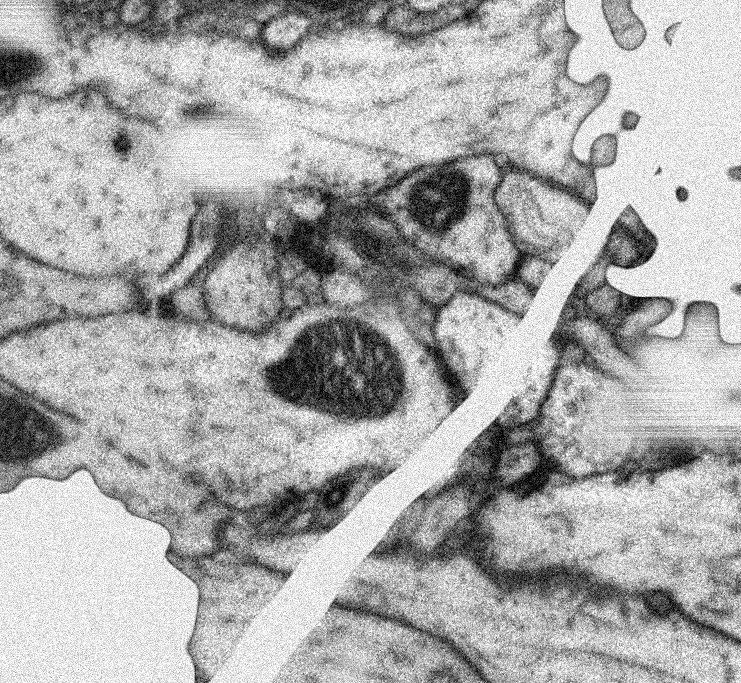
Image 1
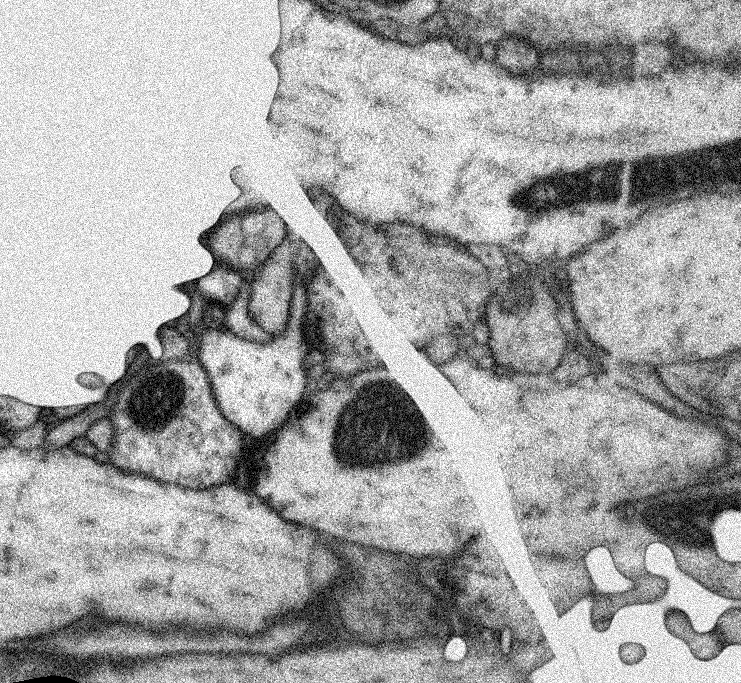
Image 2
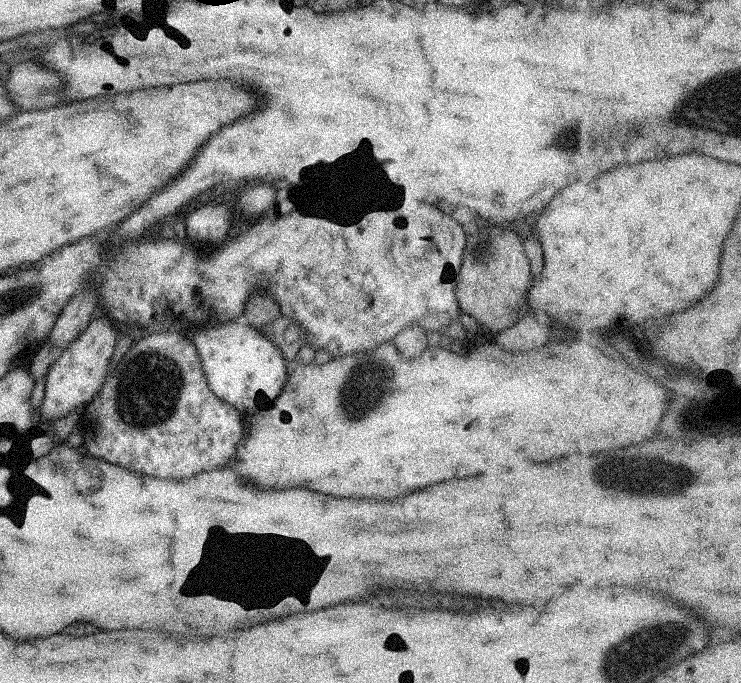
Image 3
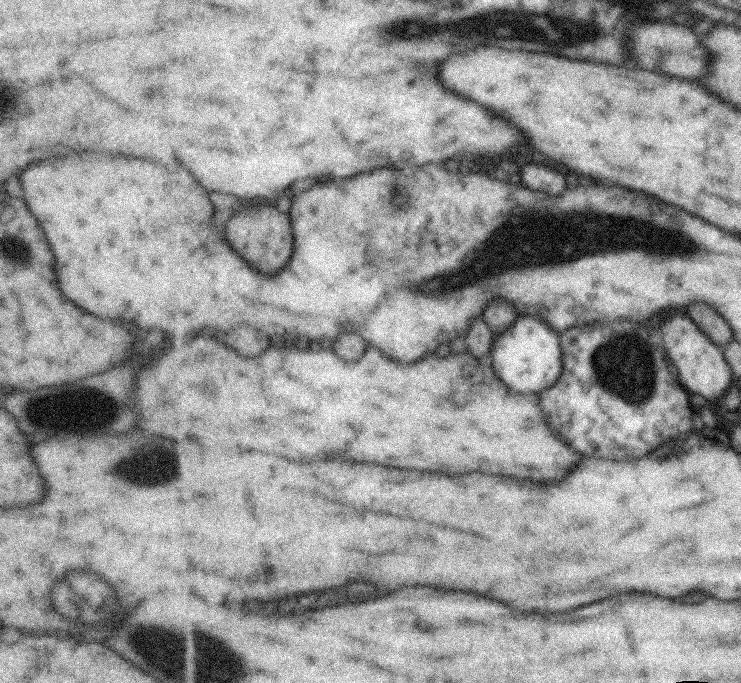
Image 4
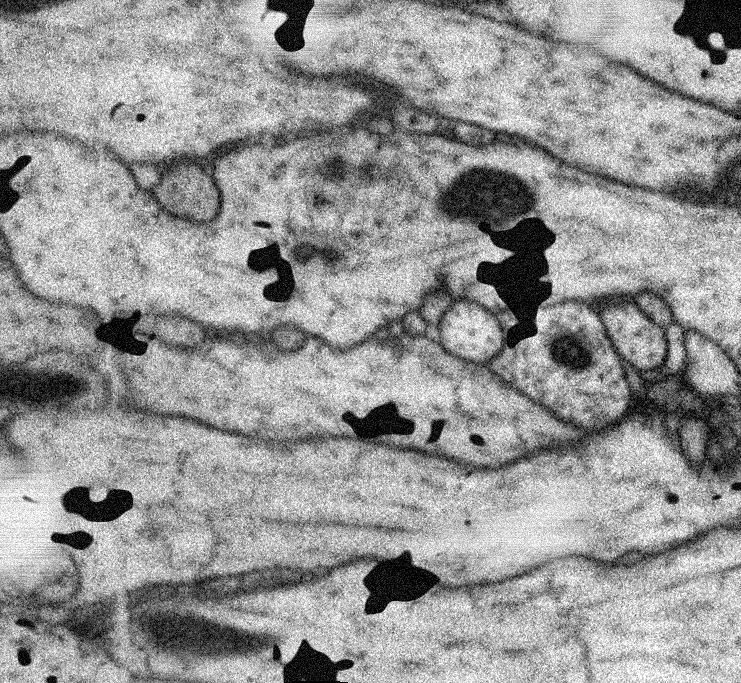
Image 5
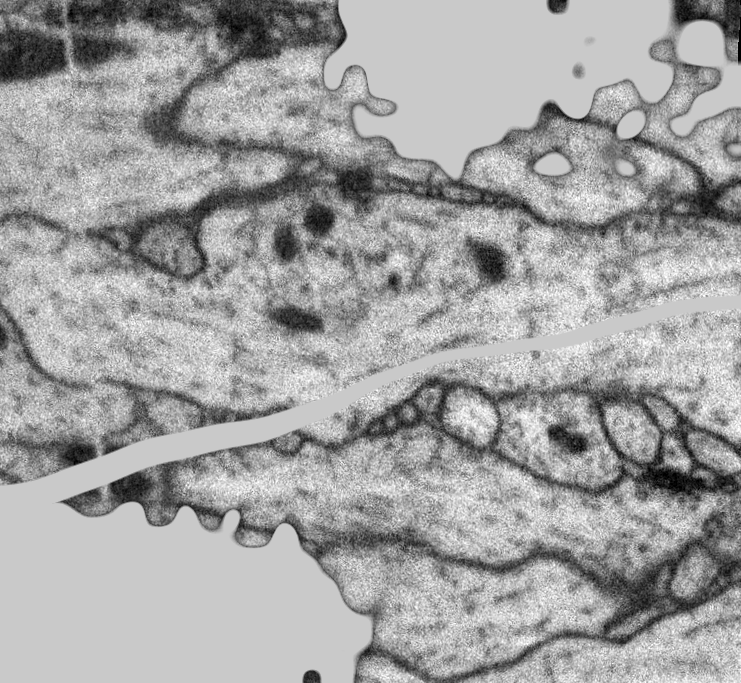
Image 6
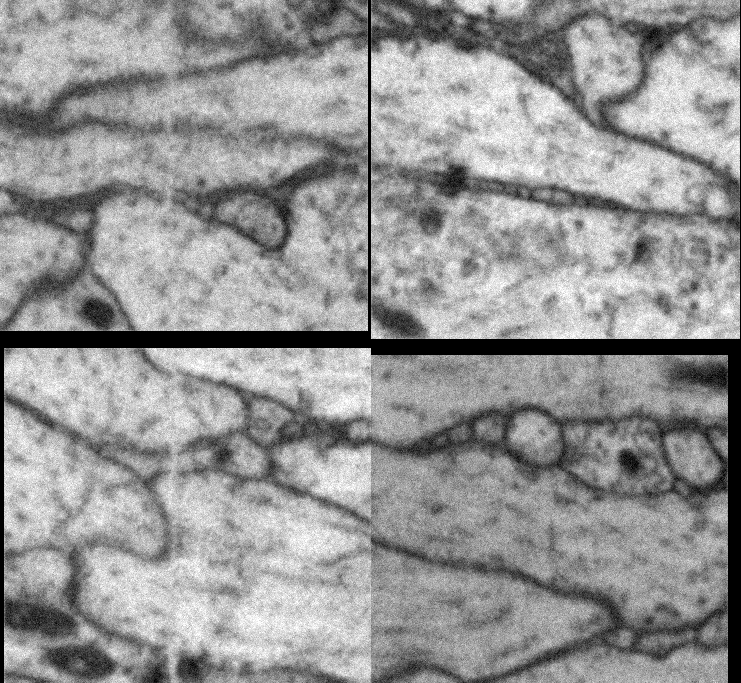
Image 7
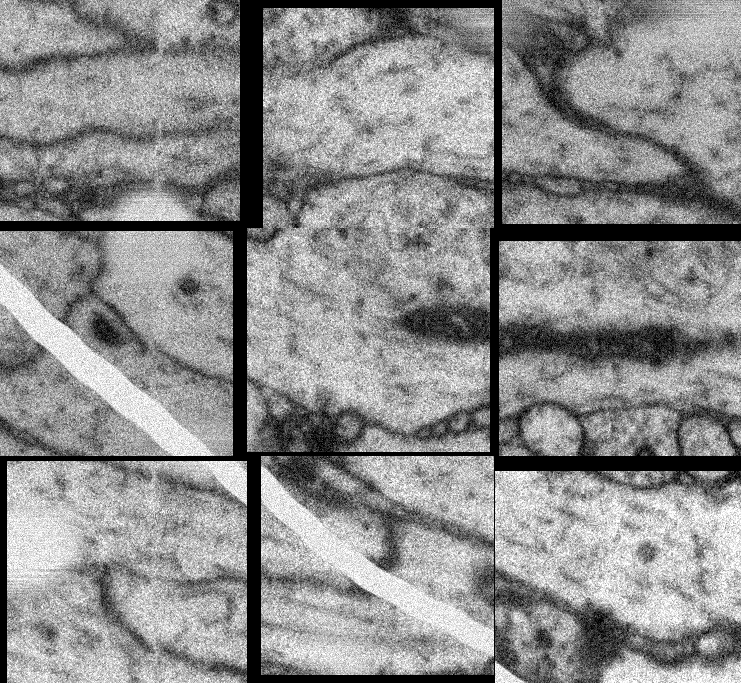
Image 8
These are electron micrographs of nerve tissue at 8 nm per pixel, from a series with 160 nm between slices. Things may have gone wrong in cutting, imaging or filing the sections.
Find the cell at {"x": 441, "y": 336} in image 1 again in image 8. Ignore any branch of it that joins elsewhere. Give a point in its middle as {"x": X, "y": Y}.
{"x": 556, "y": 435}

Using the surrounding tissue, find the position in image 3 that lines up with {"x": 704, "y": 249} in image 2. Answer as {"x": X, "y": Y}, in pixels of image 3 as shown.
{"x": 667, "y": 201}

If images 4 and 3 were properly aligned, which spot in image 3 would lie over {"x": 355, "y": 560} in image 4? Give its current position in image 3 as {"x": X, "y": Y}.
{"x": 414, "y": 580}

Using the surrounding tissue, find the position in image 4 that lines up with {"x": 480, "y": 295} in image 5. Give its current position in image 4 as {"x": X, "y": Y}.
{"x": 549, "y": 330}

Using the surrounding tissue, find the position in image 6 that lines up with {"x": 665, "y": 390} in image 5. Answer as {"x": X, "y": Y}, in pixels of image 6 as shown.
{"x": 659, "y": 468}

